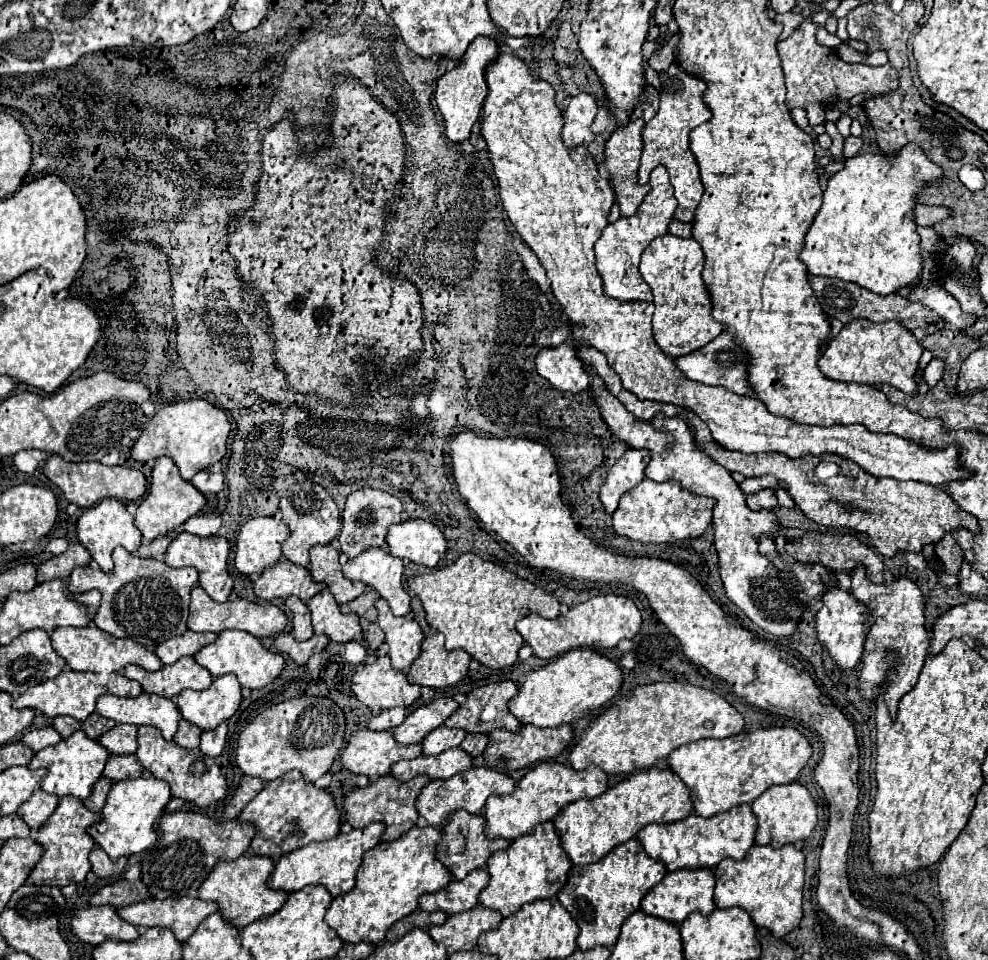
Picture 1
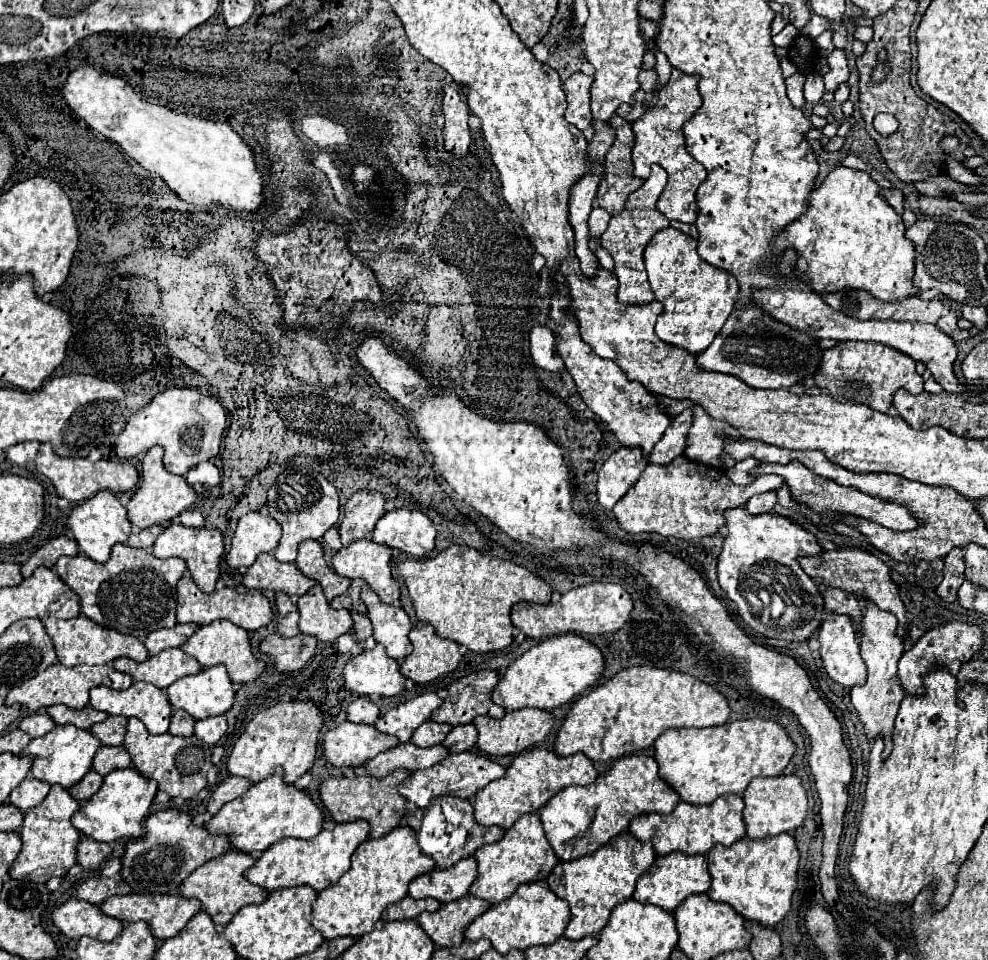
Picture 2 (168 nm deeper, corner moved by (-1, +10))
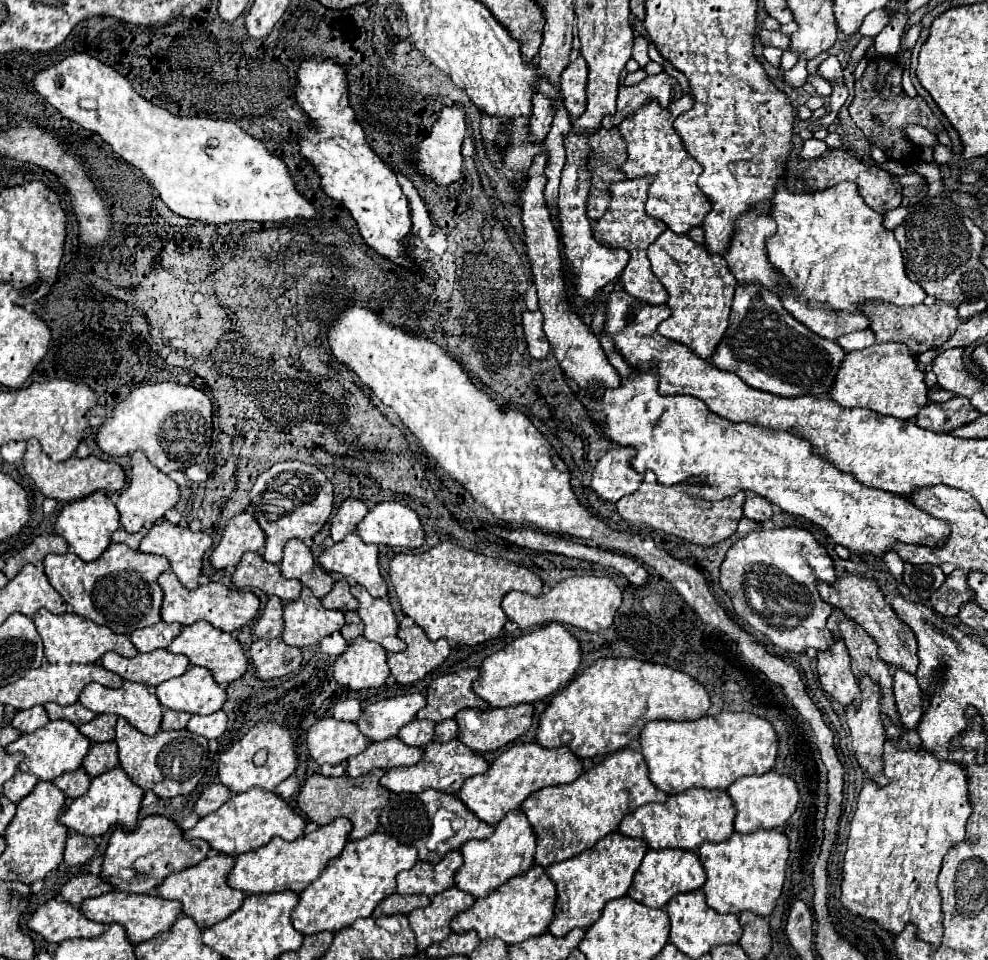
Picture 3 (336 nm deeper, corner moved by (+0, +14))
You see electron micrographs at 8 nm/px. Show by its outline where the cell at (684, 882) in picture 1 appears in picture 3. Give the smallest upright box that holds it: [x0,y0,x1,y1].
[629,848,705,908]

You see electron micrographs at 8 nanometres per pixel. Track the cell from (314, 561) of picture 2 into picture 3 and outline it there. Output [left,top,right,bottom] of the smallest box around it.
[281,538,335,600]

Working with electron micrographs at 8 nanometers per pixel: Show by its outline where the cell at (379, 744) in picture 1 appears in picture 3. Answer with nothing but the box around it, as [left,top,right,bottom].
[307,718,371,764]

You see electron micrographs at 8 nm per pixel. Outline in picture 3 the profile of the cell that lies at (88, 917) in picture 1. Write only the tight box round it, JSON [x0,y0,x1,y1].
[27,900,105,944]

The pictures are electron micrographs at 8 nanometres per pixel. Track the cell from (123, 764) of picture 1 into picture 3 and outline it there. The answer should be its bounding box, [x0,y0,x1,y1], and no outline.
[83,742,119,776]

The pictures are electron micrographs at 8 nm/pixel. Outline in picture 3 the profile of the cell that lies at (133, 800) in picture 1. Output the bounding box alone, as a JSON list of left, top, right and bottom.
[59,768,143,836]

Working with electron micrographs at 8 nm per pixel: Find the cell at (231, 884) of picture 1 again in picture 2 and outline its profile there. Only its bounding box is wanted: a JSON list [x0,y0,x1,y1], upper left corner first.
[180,850,268,926]

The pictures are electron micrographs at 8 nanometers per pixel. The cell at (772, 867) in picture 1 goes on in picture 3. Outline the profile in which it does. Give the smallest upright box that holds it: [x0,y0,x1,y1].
[699,830,789,916]

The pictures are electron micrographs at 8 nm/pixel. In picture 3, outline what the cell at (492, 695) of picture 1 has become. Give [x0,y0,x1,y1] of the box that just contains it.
[415,668,489,722]

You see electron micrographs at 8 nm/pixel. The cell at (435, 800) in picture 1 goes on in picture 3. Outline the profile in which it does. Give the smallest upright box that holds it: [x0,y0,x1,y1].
[381,738,487,794]

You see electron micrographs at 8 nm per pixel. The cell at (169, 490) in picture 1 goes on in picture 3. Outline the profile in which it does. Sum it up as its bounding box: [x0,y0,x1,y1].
[115,450,179,532]

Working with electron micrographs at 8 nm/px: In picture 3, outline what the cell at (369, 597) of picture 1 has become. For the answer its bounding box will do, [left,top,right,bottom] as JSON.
[321,580,359,612]

